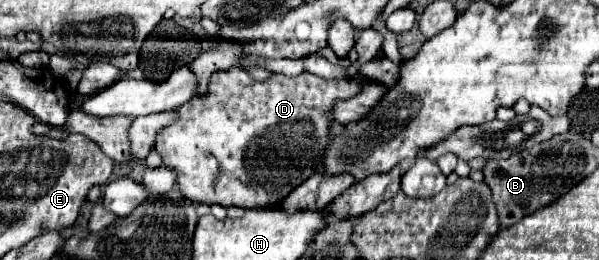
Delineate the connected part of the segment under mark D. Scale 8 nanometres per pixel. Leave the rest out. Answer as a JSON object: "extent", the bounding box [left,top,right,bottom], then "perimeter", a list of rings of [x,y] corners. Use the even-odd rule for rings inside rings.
{"extent":[156,67,362,207],"perimeter":[[[230,67],[216,71],[210,77],[208,93],[194,97],[186,105],[176,109],[172,125],[162,129],[156,137],[156,149],[162,155],[164,165],[170,165],[178,173],[178,185],[188,201],[220,203],[240,207],[264,207],[276,205],[288,197],[296,185],[314,175],[316,165],[322,167],[322,157],[330,145],[332,107],[336,101],[356,97],[362,91],[362,83],[354,77],[324,79],[308,71],[298,77],[286,77],[272,73],[266,81],[254,81],[242,69]]]}

